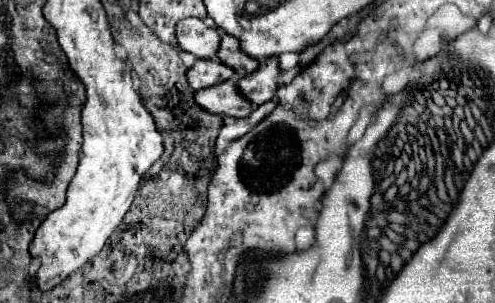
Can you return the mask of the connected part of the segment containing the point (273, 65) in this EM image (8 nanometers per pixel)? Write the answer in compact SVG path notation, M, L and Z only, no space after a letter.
M267 57L259 69L243 79L237 81L239 91L255 105L261 105L269 99L273 99L277 87L279 87L279 59L277 57Z

